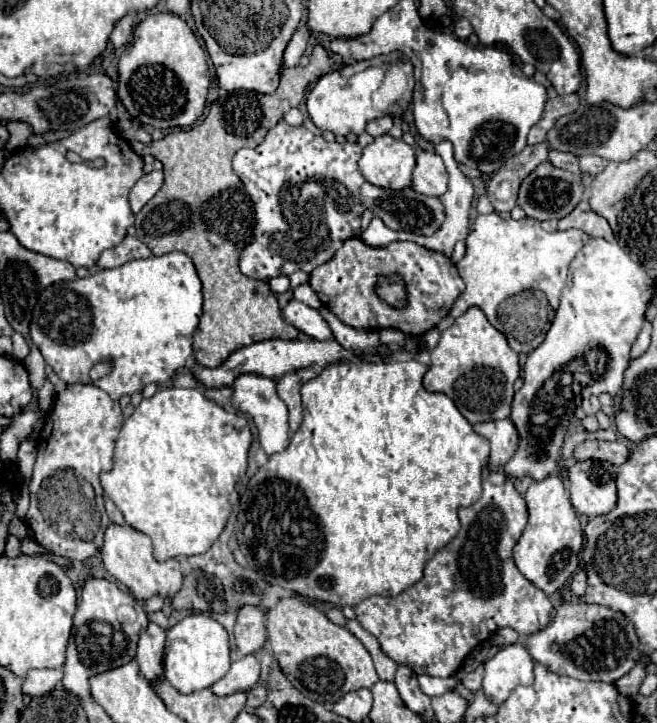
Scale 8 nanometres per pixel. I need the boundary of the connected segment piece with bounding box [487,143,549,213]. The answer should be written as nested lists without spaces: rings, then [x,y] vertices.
[[[539,143],[539,145],[527,145],[519,155],[507,159],[499,171],[493,175],[489,187],[487,187],[487,197],[493,203],[495,211],[511,211],[517,205],[517,191],[521,181],[543,161],[547,161],[549,145]]]

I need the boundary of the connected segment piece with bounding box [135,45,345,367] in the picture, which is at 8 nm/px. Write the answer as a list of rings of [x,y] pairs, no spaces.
[[[315,45],[309,65],[285,69],[283,77],[281,77],[281,85],[275,93],[271,93],[271,95],[261,95],[261,93],[253,93],[253,91],[227,93],[211,105],[209,115],[199,125],[188,129],[173,130],[173,133],[165,135],[161,141],[153,141],[149,145],[149,153],[163,163],[165,183],[157,191],[157,195],[151,199],[151,203],[145,205],[135,215],[137,239],[141,239],[153,251],[153,255],[183,251],[193,259],[199,279],[203,283],[203,317],[193,333],[193,357],[203,367],[219,367],[233,351],[247,347],[251,343],[257,343],[257,341],[275,339],[275,337],[277,339],[297,339],[299,337],[299,331],[293,325],[287,325],[283,321],[277,297],[269,289],[267,281],[251,279],[251,277],[243,275],[239,269],[239,255],[253,241],[255,219],[253,219],[251,199],[249,199],[241,179],[235,175],[231,161],[239,149],[259,145],[265,139],[265,135],[269,133],[269,129],[275,127],[289,109],[297,107],[303,101],[309,83],[313,83],[319,77],[323,77],[331,71],[337,71],[341,67],[345,67],[345,63],[333,59],[321,45]]]

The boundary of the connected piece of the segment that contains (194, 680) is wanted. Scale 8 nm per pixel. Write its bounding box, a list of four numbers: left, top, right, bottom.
[163,613,231,693]

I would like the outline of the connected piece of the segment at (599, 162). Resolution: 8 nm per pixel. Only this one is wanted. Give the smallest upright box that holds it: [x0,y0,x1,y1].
[579,155,607,175]

